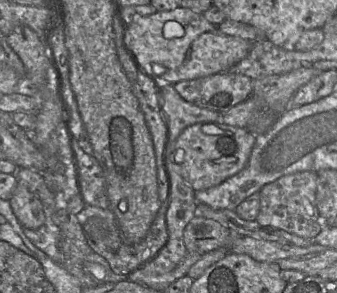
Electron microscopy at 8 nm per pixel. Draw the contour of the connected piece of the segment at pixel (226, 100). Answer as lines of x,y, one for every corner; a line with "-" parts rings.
223,72
179,81
173,86
185,101
224,113
251,96
253,80
243,74

